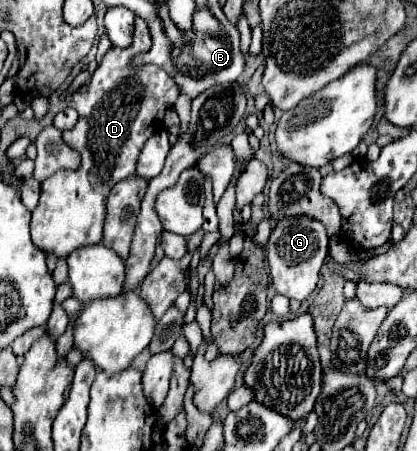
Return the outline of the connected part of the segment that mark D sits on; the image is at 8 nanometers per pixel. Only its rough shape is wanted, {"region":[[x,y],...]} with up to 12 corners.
{"region":[[111,46],[63,142],[75,170],[41,184],[31,238],[65,258],[103,240],[111,188],[135,174],[145,140],[181,90],[149,48]]}

